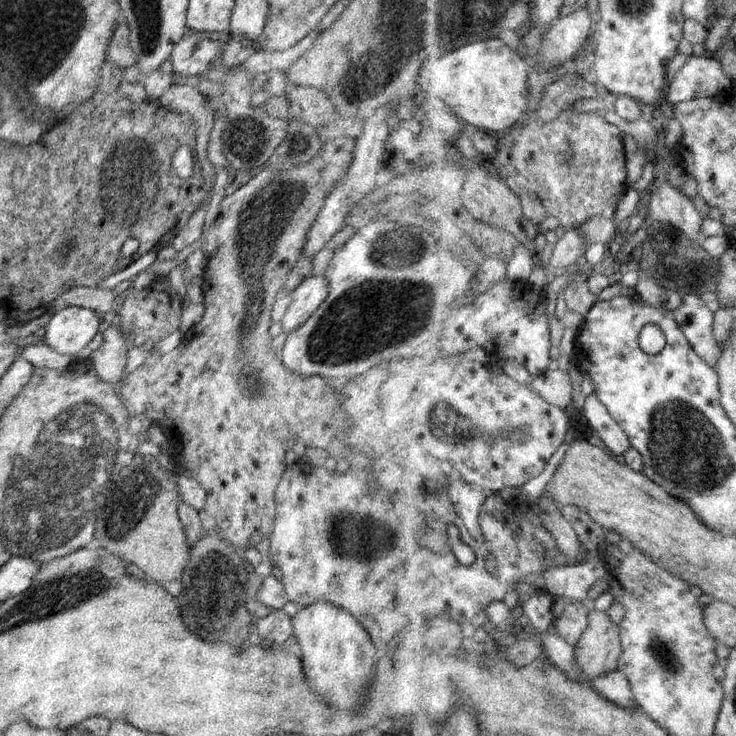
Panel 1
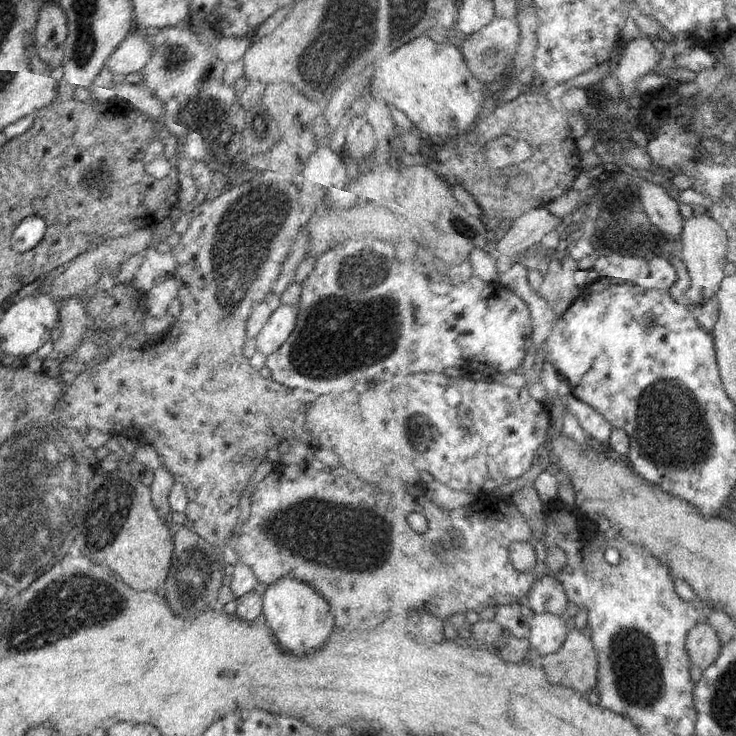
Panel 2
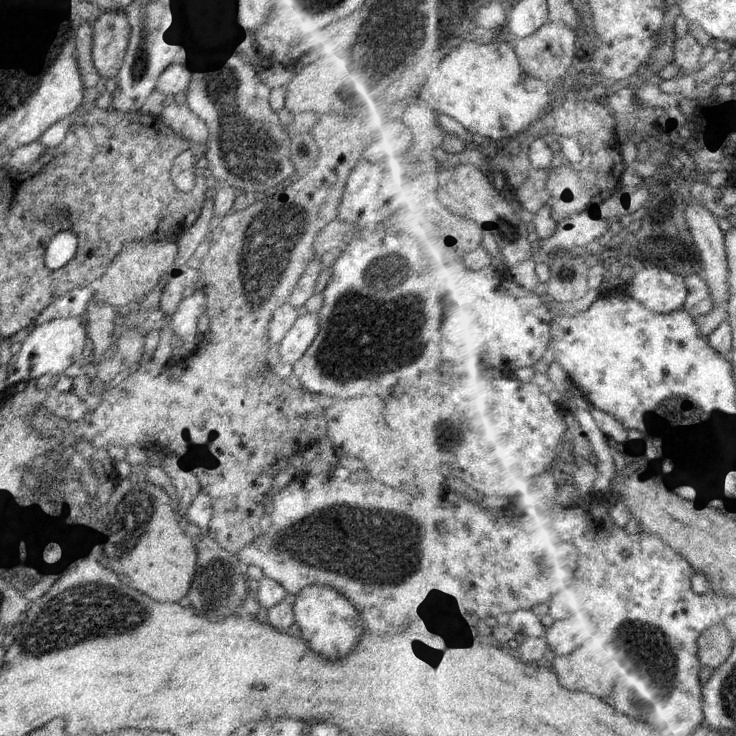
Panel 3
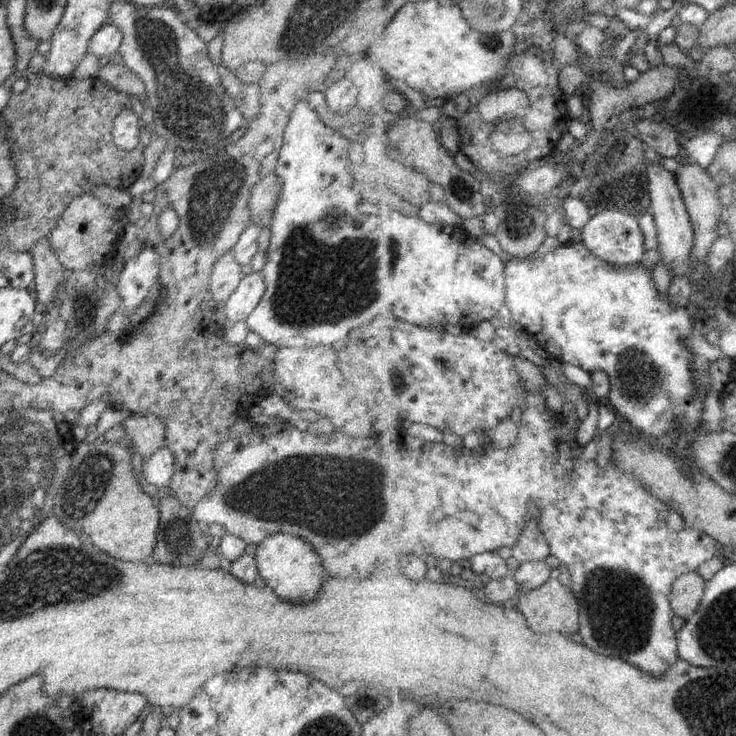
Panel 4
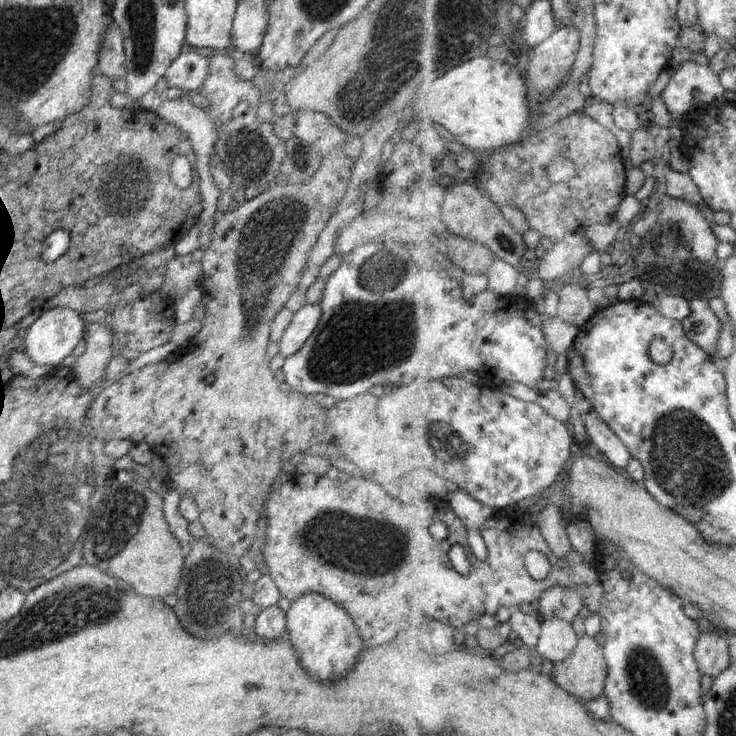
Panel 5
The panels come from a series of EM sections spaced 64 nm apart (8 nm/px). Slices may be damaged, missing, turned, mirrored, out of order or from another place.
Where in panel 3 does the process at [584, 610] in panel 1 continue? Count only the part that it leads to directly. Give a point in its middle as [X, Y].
[568, 636]

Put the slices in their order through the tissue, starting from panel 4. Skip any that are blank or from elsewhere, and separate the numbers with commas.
4, 3, 2, 5, 1

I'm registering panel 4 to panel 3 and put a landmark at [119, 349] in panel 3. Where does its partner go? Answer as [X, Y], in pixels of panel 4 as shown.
[72, 312]

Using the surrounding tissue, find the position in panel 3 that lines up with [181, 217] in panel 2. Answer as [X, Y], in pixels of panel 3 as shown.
[211, 229]

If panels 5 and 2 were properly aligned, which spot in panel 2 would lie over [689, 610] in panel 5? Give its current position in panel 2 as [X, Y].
[681, 595]

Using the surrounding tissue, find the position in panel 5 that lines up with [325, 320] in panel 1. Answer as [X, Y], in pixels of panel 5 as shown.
[325, 342]

